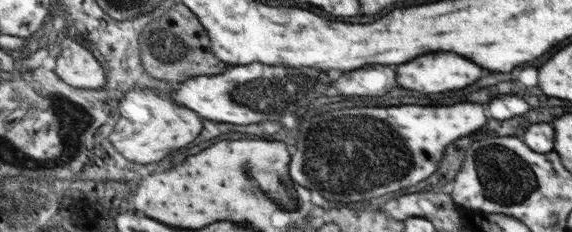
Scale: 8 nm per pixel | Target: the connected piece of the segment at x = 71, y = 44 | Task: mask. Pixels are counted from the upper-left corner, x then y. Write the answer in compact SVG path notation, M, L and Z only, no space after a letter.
M60 37L61 53L52 71L67 84L79 89L101 89L105 84L105 72L93 54L68 37Z

